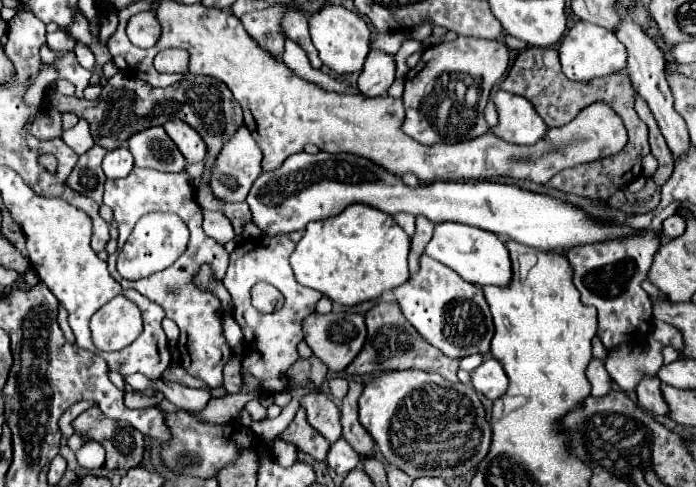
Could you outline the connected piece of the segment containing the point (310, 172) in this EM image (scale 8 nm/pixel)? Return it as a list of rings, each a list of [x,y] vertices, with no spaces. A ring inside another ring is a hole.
[[[327,152],[293,154],[291,158],[287,158],[281,170],[261,174],[247,196],[247,204],[251,206],[253,222],[261,230],[265,230],[267,236],[305,230],[309,222],[335,216],[349,204],[367,204],[387,214],[423,214],[433,224],[459,222],[477,226],[481,230],[501,234],[507,240],[515,240],[539,250],[571,248],[579,244],[627,236],[631,232],[627,226],[597,224],[573,204],[541,194],[531,194],[517,186],[499,182],[433,182],[427,186],[417,186],[413,190],[405,186],[401,178],[379,170],[379,166],[367,162],[365,158],[333,156]]]

